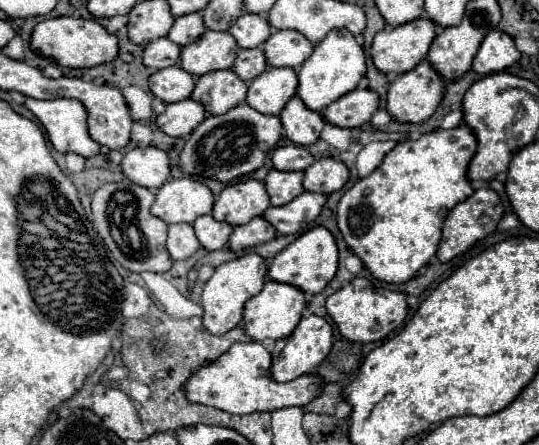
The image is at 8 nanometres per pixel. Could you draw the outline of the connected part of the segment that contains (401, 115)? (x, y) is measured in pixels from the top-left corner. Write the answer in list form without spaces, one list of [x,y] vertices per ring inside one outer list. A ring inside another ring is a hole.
[[[425,60],[401,74],[387,90],[385,110],[397,122],[425,122],[443,98],[443,80],[431,72]]]

